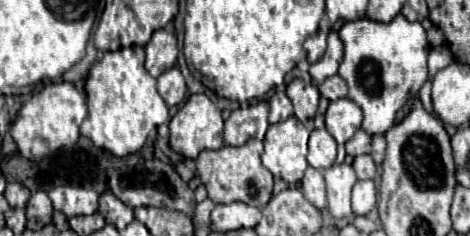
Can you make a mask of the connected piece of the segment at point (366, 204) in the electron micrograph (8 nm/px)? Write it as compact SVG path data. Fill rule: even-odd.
M359 180L353 186L353 214L367 214L377 204L377 190L373 180Z

